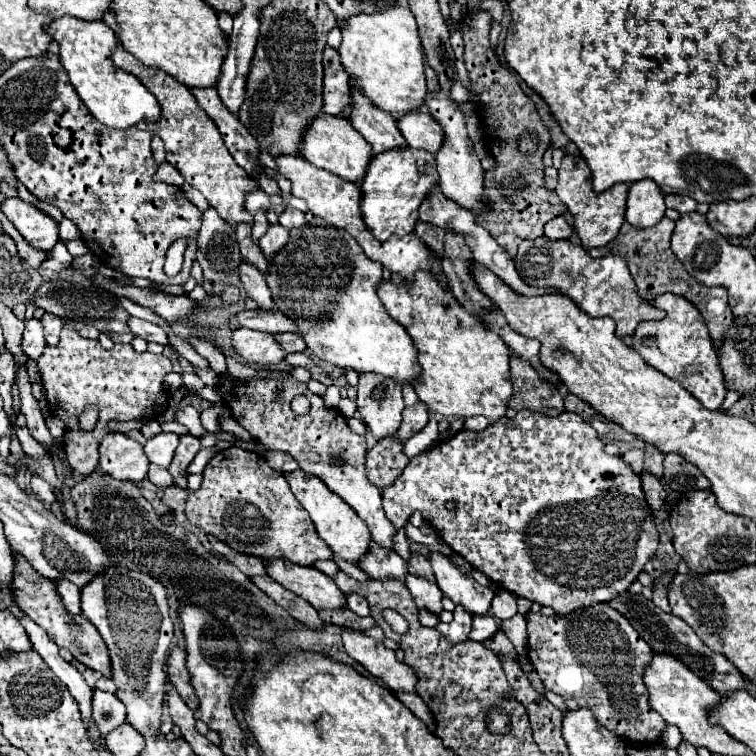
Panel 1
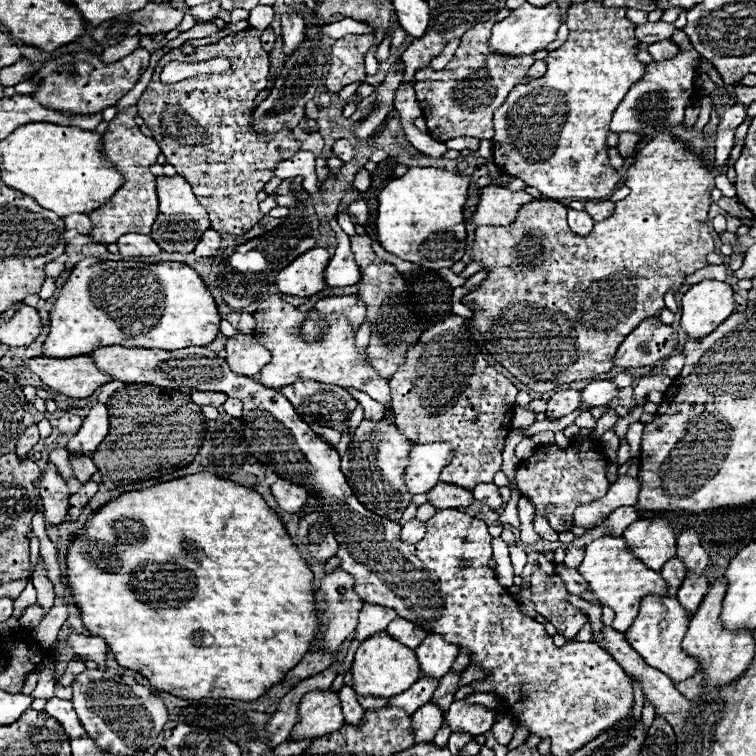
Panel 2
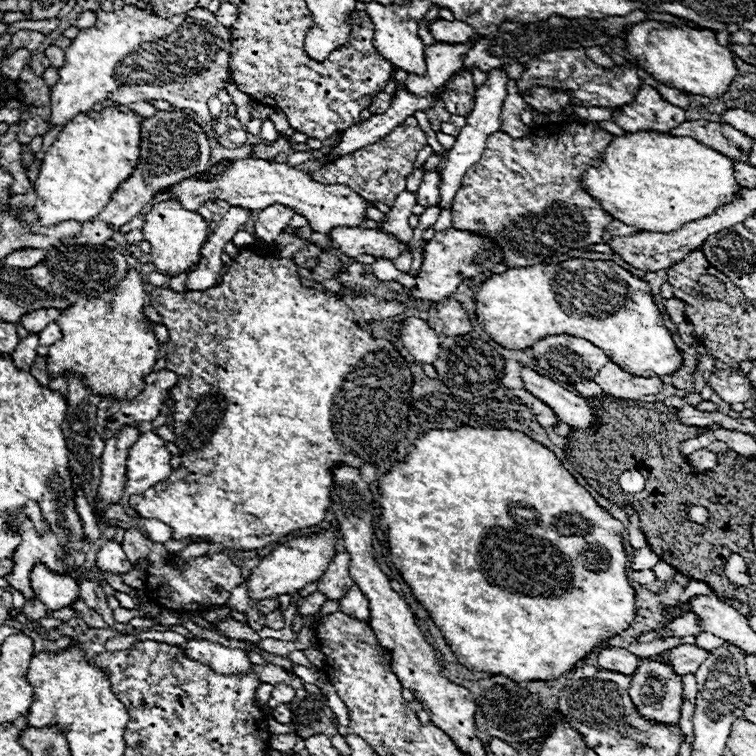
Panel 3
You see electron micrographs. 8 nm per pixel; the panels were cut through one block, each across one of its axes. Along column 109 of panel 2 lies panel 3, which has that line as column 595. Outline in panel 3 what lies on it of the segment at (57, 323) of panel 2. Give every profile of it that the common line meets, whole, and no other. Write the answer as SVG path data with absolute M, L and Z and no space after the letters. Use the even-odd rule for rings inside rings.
M570 258L560 264L508 268L484 280L474 290L474 302L482 330L510 350L526 350L540 336L570 334L602 348L632 376L666 376L682 368L682 354L664 326L650 286L612 260Z

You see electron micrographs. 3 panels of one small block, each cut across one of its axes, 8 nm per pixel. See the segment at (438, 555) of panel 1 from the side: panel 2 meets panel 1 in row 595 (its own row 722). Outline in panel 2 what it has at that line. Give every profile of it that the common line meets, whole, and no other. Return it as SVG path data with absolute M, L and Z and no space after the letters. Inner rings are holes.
M456 700L444 714L444 722L450 726L452 732L466 732L478 736L492 728L494 710L486 710L480 704L466 706L464 700Z

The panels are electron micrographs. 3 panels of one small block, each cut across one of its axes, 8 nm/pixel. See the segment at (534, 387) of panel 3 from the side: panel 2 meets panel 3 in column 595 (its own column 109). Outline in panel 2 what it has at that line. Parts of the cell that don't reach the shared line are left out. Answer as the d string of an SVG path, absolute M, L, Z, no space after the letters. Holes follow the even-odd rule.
M100 402L94 404L84 418L80 430L70 438L70 452L94 452L108 434L108 426L108 408Z

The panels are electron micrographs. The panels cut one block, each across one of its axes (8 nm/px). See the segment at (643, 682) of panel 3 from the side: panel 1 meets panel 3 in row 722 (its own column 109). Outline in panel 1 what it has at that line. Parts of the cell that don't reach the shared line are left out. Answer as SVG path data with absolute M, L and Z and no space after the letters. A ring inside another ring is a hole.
M14 556L12 592L14 592L14 602L18 604L18 608L22 608L22 612L26 612L26 616L30 620L34 620L40 628L44 628L46 634L50 636L50 640L54 640L60 648L66 648L84 666L88 666L96 672L102 672L104 676L110 678L108 648L102 642L102 638L100 638L98 630L94 628L94 624L90 624L90 620L86 620L84 616L68 614L62 600L60 600L60 596L58 596L58 592L56 592L56 588L54 588L54 582L50 578L38 576L38 572L34 572L30 562L22 560L22 556Z

